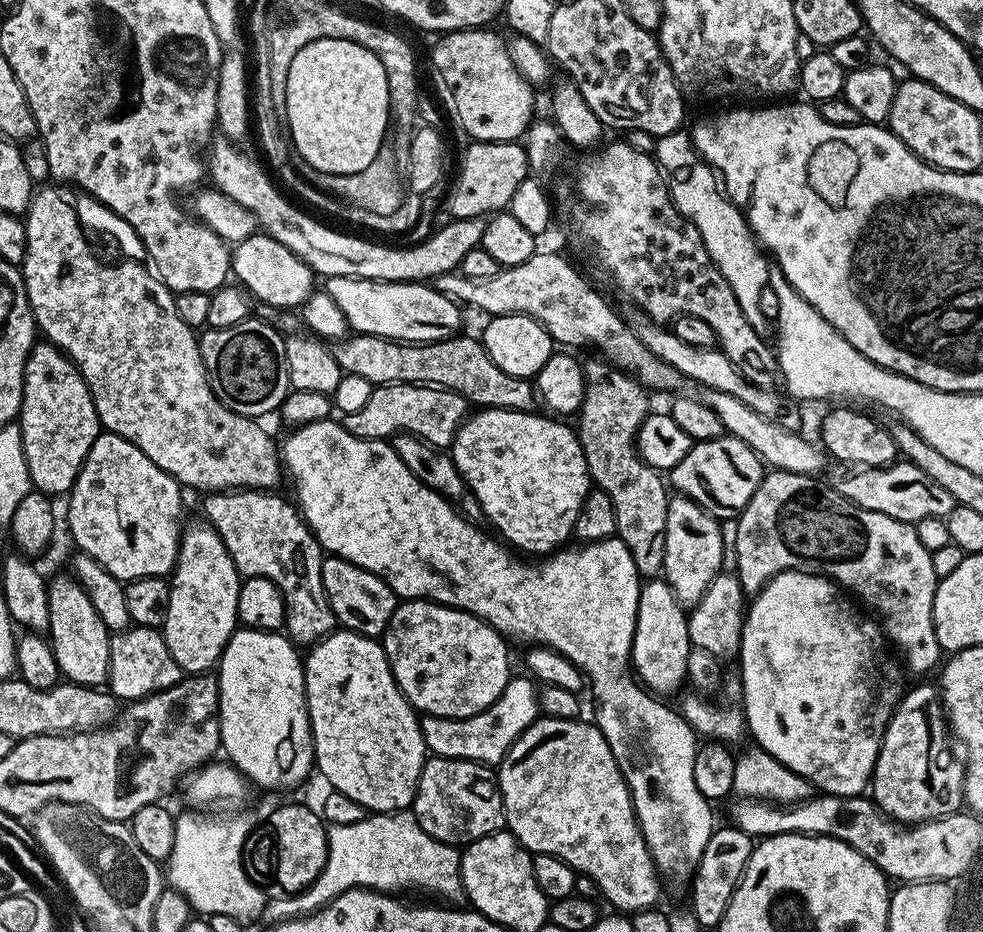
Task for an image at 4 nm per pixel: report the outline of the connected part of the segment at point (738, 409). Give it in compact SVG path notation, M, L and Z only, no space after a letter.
M700 388L698 395L703 404L710 406L710 410L718 414L725 433L746 442L746 446L750 446L750 450L757 452L769 469L817 475L825 462L828 462L824 450L814 442L813 445L800 436L801 433L786 429L777 421L766 419L762 414L758 414L758 410L750 410L750 406L742 402L742 398L734 398L734 394L722 394L722 390L709 388Z

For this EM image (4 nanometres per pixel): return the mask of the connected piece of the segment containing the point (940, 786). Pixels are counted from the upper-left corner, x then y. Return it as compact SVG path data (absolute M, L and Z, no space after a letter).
M935 683L920 684L917 688L912 688L903 693L900 697L900 703L896 705L896 711L892 713L888 719L888 725L884 727L884 737L880 743L880 753L876 759L876 765L872 771L872 778L870 781L870 796L871 799L879 806L881 812L885 816L891 816L893 820L905 825L911 826L913 824L922 824L926 820L936 820L939 816L949 816L952 812L961 811L964 804L964 769L965 765L956 761L956 756L952 753L952 748L948 745L948 736L950 740L950 729L944 711L944 705L940 699L940 694Z

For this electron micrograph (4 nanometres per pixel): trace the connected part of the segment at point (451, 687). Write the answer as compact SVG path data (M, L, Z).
M404 600L397 603L394 614L390 618L388 627L382 633L382 643L384 653L388 655L388 664L392 668L392 677L396 679L396 684L404 693L409 704L416 709L417 713L429 716L473 716L490 707L491 704L502 694L504 687L508 685L510 671L508 672L508 648L505 637L497 632L489 624L473 616L471 612L461 612L459 608L448 608L444 604L437 604L431 600Z

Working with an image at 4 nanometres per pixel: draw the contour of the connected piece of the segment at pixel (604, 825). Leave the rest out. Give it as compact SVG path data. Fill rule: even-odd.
M553 716L538 718L532 725L520 735L510 746L510 750L498 765L498 783L500 793L504 799L504 822L507 831L511 832L529 852L545 852L554 854L562 858L571 868L575 868L577 873L582 876L594 878L594 882L600 887L600 896L608 899L613 904L613 909L619 910L624 914L641 912L644 908L651 908L657 903L656 899L660 896L661 877L656 871L656 865L652 863L652 855L648 852L648 847L644 841L644 836L640 832L640 823L636 820L636 812L632 808L632 793L628 790L628 784L624 781L624 775L620 773L618 762L606 742L606 738L601 734L595 723L584 721L584 718L574 720L563 720Z

